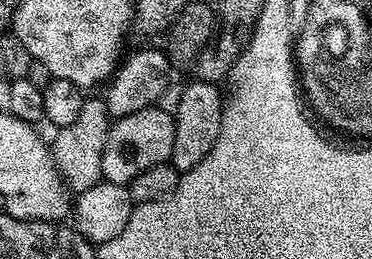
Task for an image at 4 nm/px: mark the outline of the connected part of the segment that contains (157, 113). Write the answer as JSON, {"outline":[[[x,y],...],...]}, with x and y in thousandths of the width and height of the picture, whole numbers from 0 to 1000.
{"outline":[[[401,409],[395,425],[355,432],[355,448],[320,456],[298,483],[290,510],[290,541],[280,556],[274,683],[282,699],[315,718],[347,722],[358,687],[371,687],[379,672],[392,672],[401,656],[419,653],[433,625],[446,633],[460,622],[465,602],[468,444],[454,421],[452,429],[435,421],[425,409]]]}

